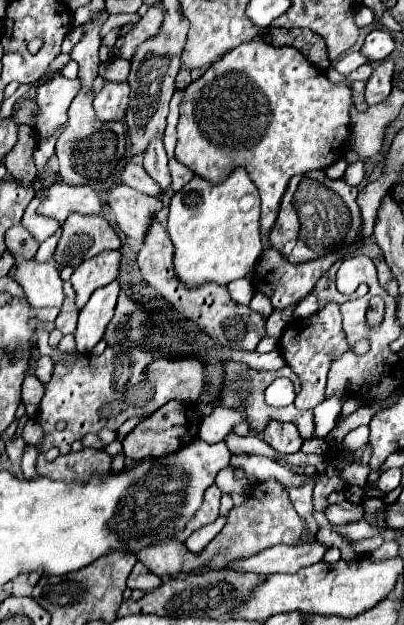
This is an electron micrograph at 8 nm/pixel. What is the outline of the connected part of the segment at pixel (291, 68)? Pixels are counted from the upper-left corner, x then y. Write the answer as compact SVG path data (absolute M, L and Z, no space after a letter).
M261 39L247 41L225 53L187 87L181 101L175 159L213 183L225 179L233 167L245 167L259 189L261 231L267 233L277 219L279 199L283 197L291 175L325 169L347 153L351 105L351 89L345 83L331 83L325 73L301 55L299 49L271 47Z

